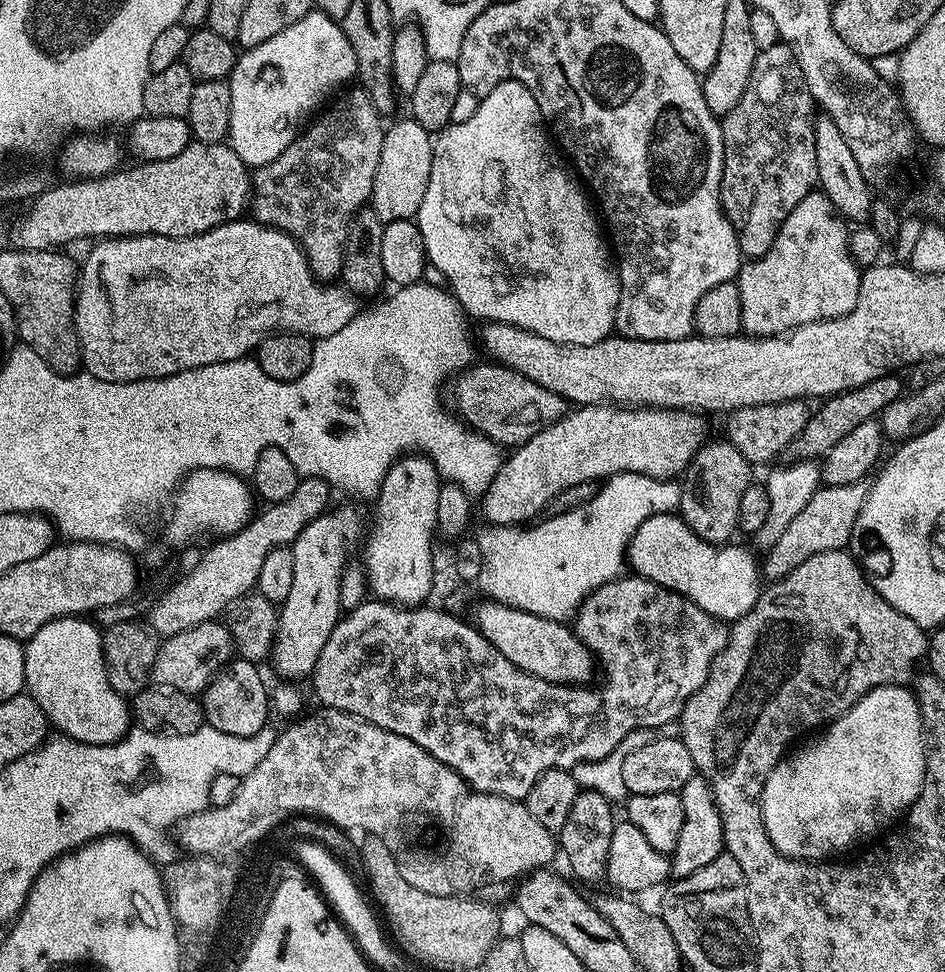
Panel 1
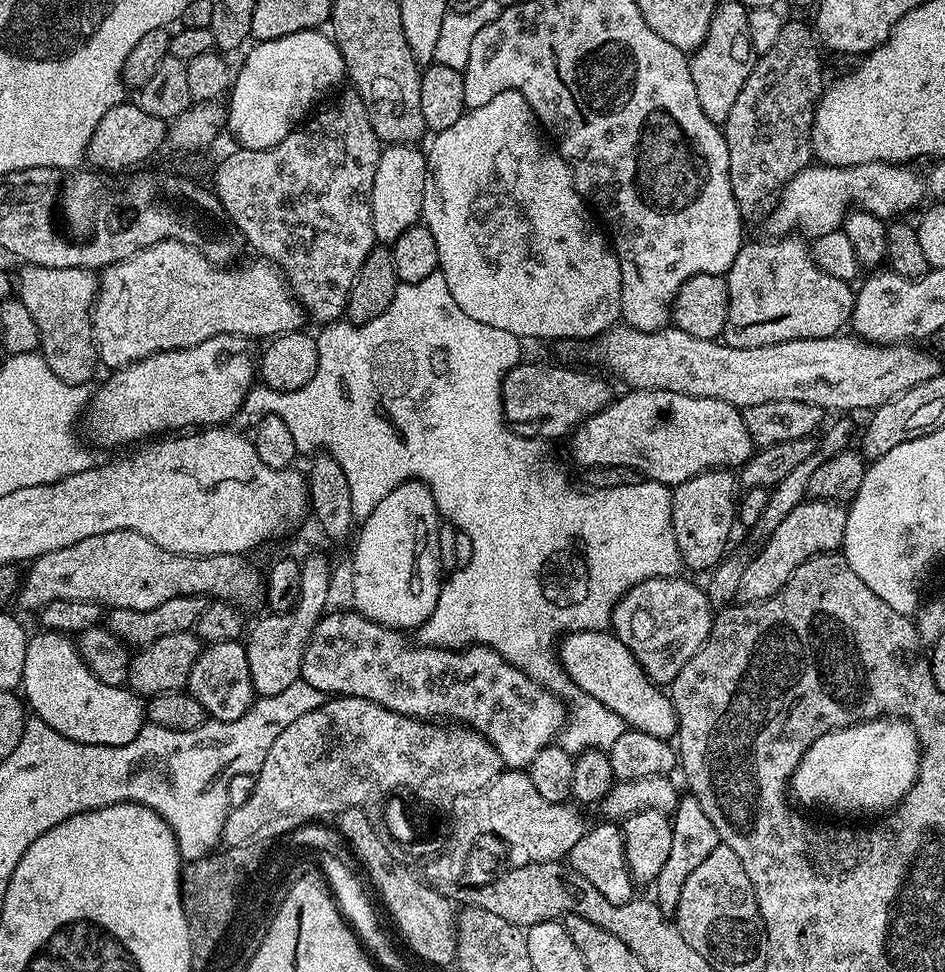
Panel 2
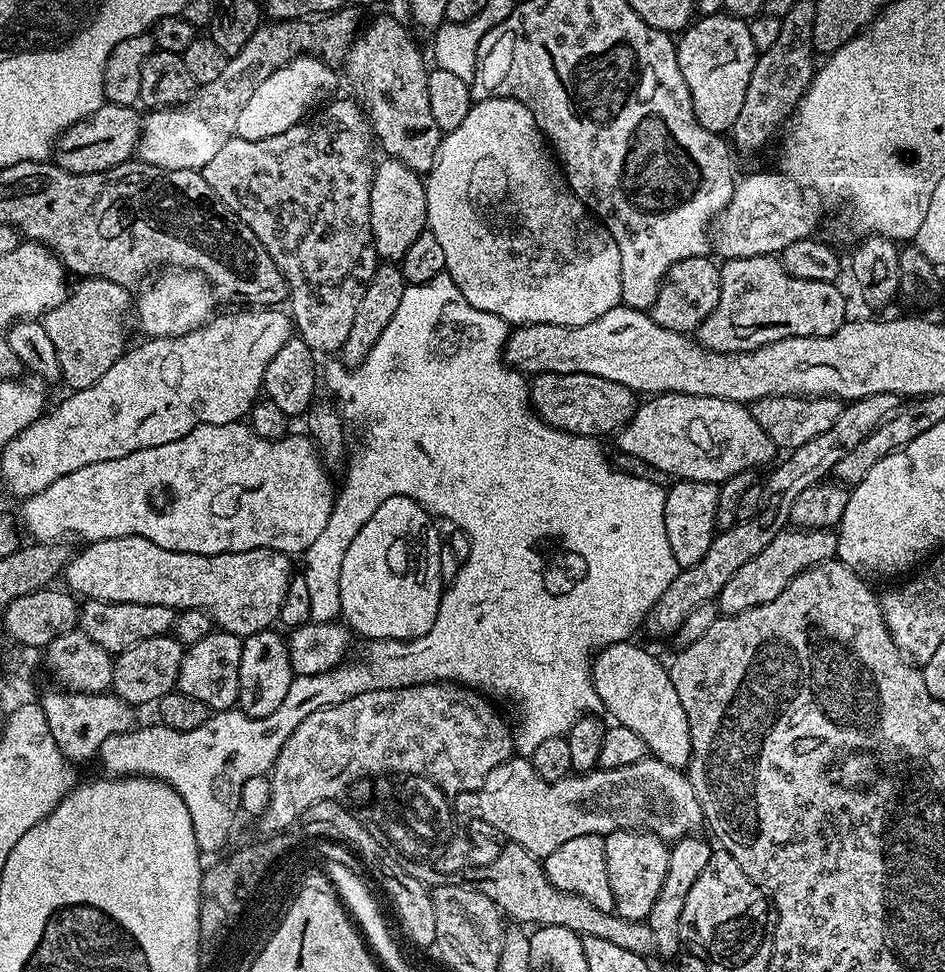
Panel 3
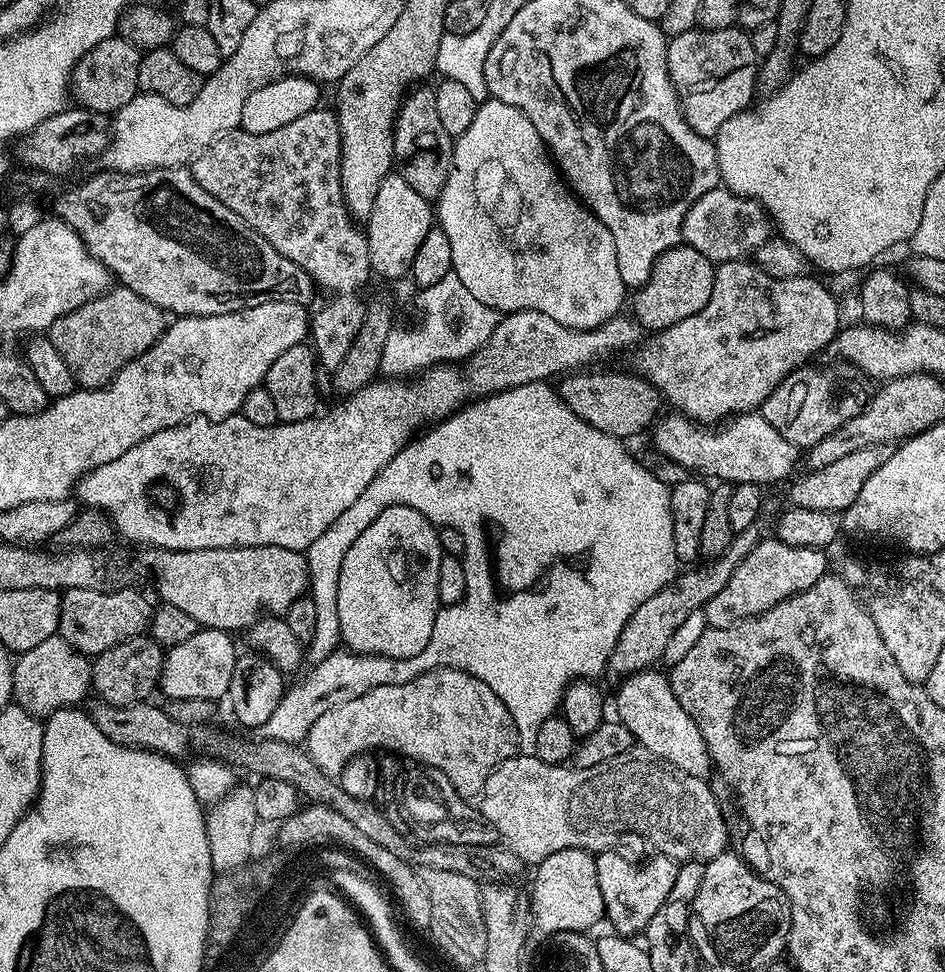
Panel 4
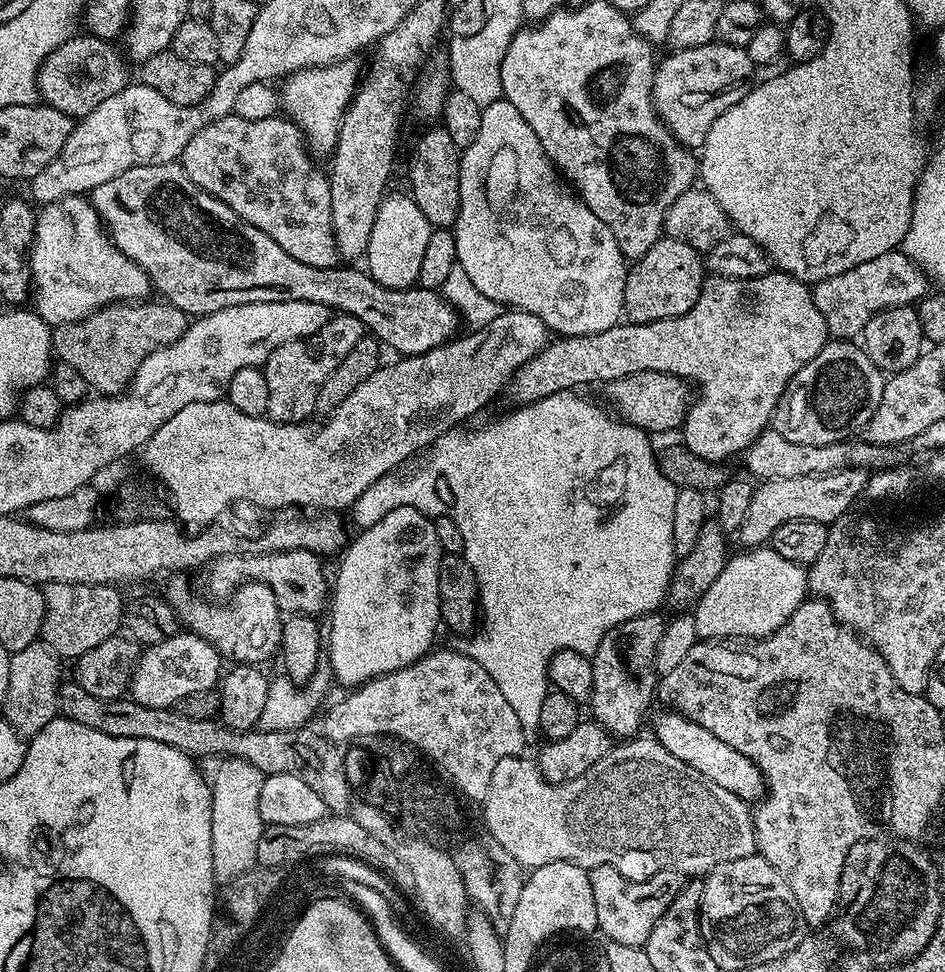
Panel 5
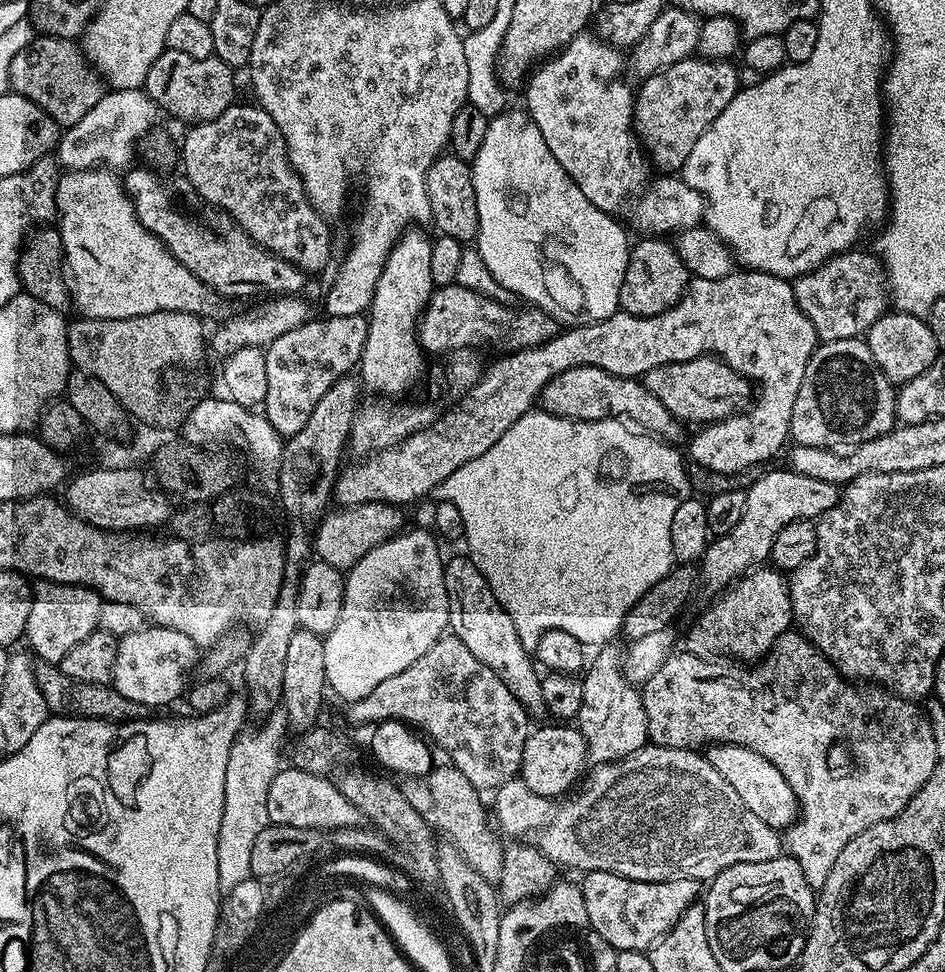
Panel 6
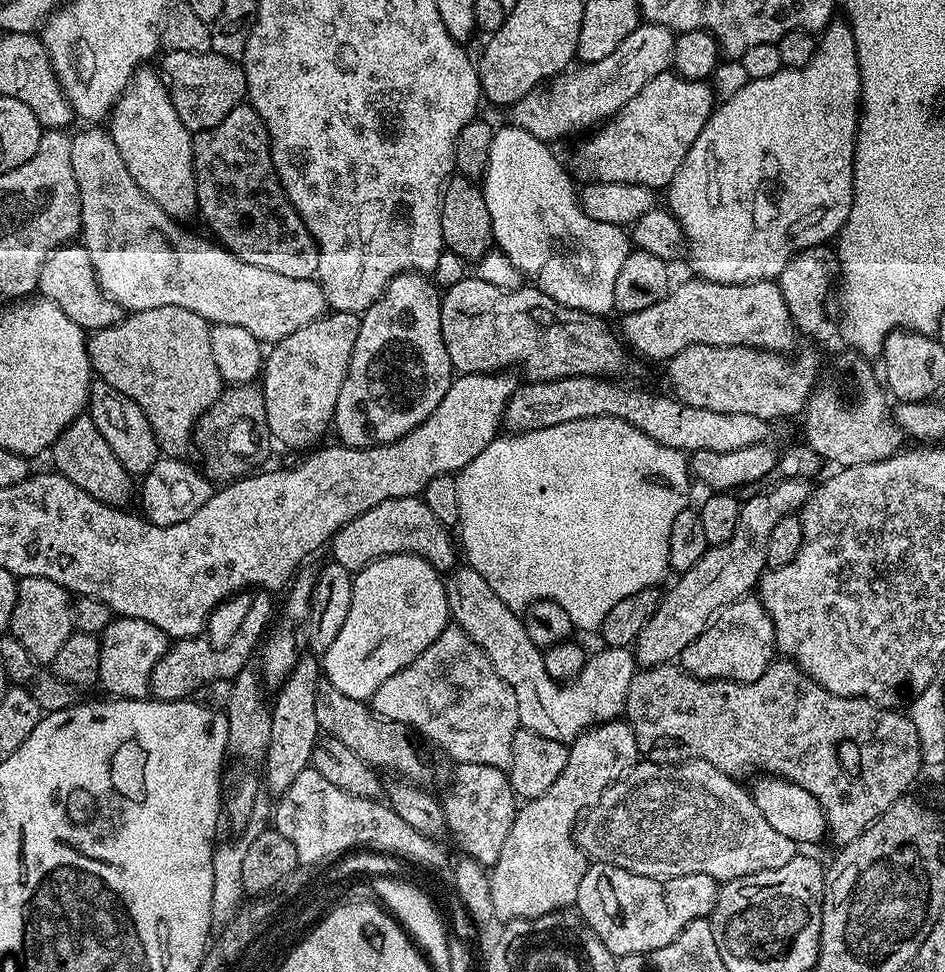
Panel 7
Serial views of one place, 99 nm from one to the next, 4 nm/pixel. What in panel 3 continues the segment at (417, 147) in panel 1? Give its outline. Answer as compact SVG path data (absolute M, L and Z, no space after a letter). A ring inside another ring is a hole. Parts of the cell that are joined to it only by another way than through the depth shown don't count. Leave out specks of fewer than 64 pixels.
M381 159L375 165L370 190L370 226L377 257L384 262L399 262L406 250L414 243L414 238L426 230L428 211L426 210L425 181L421 173L402 166L397 160Z

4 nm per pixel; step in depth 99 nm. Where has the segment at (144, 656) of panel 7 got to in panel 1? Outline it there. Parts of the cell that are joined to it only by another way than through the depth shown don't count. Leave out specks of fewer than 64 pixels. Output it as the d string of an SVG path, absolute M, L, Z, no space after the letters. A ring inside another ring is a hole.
M237 658L212 676L202 693L207 727L235 736L252 736L258 729L265 727L269 721L270 692L267 687L264 689L264 680L256 668L259 667L253 661Z

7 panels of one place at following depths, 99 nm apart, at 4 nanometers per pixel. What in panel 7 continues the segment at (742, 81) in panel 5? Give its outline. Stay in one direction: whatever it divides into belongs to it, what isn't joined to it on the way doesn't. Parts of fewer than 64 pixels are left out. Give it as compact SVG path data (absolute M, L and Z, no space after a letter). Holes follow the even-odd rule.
M672 70L658 74L658 78L646 82L646 86L642 86L642 90L638 90L638 94L634 94L626 106L603 121L585 144L577 146L576 168L588 182L622 182L641 184L653 190L667 189L674 174L678 174L678 166L682 166L682 158L690 154L694 138L702 134L702 126L706 126L717 104L718 97L708 80L682 78Z

